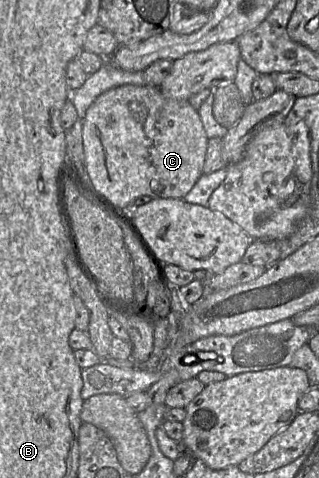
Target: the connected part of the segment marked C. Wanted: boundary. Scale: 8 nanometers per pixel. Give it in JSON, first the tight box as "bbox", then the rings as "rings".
{"bbox":[83,85,208,209],"rings":[[[123,85],[110,89],[96,98],[96,100],[88,108],[83,121],[83,149],[86,173],[88,181],[92,186],[111,202],[130,209],[131,203],[138,197],[148,195],[152,198],[176,198],[184,199],[187,193],[193,188],[199,177],[203,174],[203,166],[205,163],[208,136],[203,127],[199,111],[195,110],[189,100],[176,100],[163,94],[159,87],[145,85]]]}

